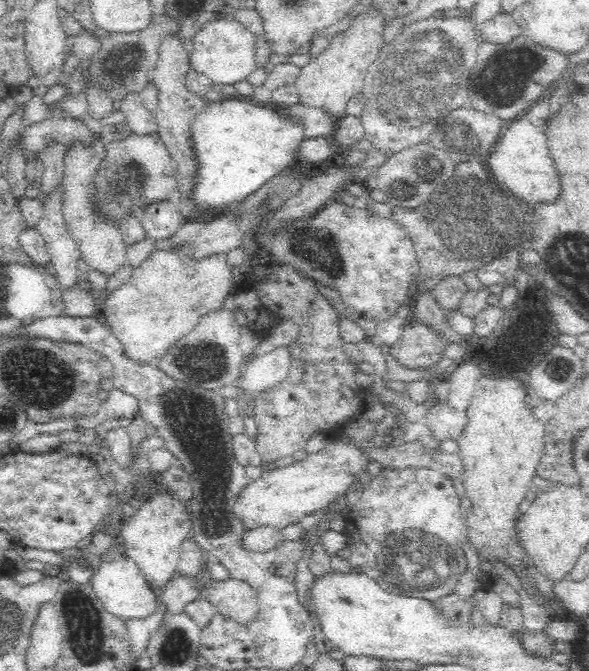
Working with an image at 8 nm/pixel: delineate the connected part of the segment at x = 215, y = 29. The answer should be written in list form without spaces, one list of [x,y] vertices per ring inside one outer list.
[[[226,18],[206,22],[190,39],[189,63],[194,72],[200,73],[214,85],[233,85],[247,80],[255,66],[256,36],[236,20]]]

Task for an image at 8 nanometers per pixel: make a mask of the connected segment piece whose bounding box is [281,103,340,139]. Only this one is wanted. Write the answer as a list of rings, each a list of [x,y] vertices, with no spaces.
[[[301,103],[281,108],[285,108],[304,123],[305,139],[318,137],[333,139],[340,124],[337,118],[322,108],[309,108]]]

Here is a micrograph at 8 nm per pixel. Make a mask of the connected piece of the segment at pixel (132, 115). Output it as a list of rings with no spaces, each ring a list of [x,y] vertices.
[[[128,96],[128,100],[122,102],[119,115],[134,135],[158,136],[157,119],[140,103],[139,96]]]

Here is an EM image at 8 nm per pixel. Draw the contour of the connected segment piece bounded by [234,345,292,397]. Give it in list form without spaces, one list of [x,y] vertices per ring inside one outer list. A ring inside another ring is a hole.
[[[289,345],[272,348],[262,356],[254,356],[251,363],[244,366],[242,380],[234,382],[236,386],[244,386],[248,394],[256,397],[262,391],[275,386],[288,376],[291,369],[292,349]]]

